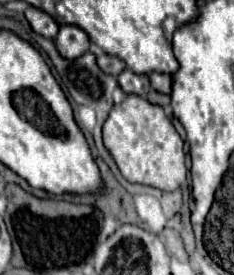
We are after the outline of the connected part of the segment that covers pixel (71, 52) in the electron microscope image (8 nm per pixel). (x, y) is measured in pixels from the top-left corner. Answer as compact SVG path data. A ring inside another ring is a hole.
M64 25L64 27L60 27L60 33L56 35L54 43L56 43L58 53L64 59L68 59L68 61L78 59L90 47L88 35L80 27L76 27L76 25Z

